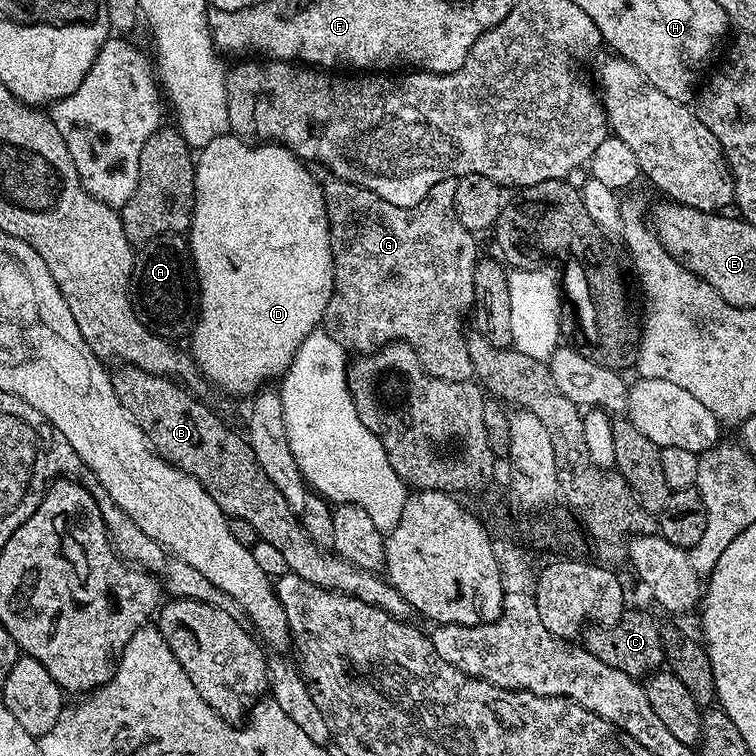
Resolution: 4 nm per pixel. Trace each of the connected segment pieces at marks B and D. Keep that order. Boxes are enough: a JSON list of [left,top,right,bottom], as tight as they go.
[[112,366,413,621],[186,134,334,397]]

